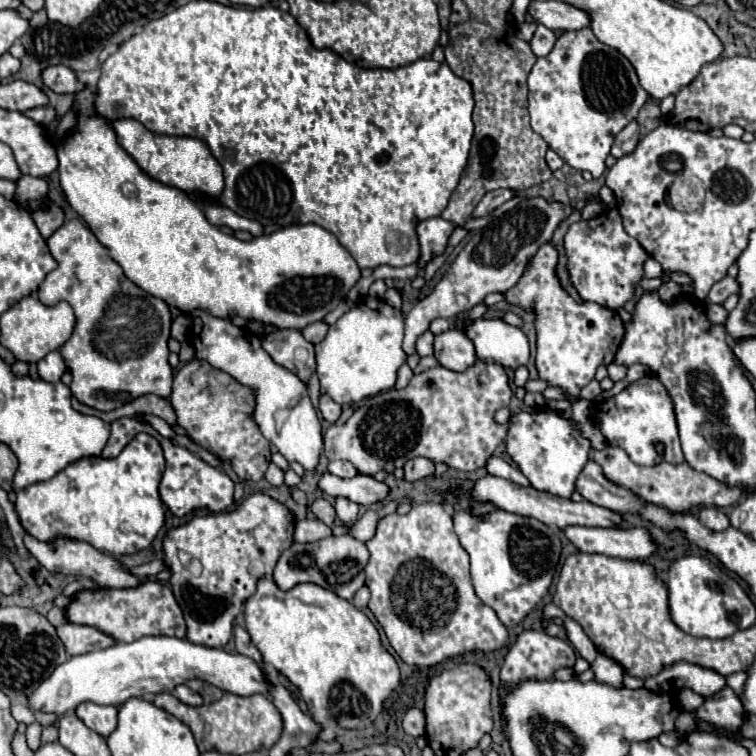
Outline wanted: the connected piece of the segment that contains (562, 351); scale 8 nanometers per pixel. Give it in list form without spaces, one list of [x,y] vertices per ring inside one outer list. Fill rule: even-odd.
[[[550,243],[542,245],[526,267],[522,279],[506,291],[506,301],[536,313],[536,367],[540,379],[550,385],[558,385],[568,395],[576,397],[580,395],[580,389],[594,379],[600,365],[610,365],[614,361],[624,335],[624,323],[616,311],[596,303],[576,303],[568,297],[554,273],[556,261],[556,249]]]

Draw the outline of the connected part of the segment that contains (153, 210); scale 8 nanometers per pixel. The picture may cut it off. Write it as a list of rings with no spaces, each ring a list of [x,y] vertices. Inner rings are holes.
[[[84,89],[84,91],[78,93],[80,119],[78,119],[76,131],[70,133],[70,135],[58,145],[58,149],[56,149],[56,151],[58,151],[58,163],[60,163],[60,165],[58,165],[60,185],[62,185],[62,191],[64,191],[66,199],[68,199],[68,203],[72,205],[72,209],[86,221],[86,225],[90,227],[90,231],[98,237],[100,245],[108,249],[110,257],[124,269],[126,277],[128,277],[134,285],[138,285],[140,289],[144,289],[146,293],[150,293],[150,295],[154,295],[154,297],[164,299],[168,305],[180,309],[182,313],[192,313],[194,309],[206,309],[208,313],[212,313],[212,315],[216,315],[216,317],[222,317],[222,319],[232,317],[232,315],[238,315],[238,317],[244,317],[244,319],[260,321],[260,323],[264,323],[264,325],[276,325],[278,329],[304,329],[304,327],[308,327],[308,325],[312,325],[312,323],[316,323],[316,321],[322,321],[332,309],[336,309],[336,305],[338,305],[338,303],[348,295],[348,291],[358,283],[358,279],[360,279],[360,267],[356,265],[356,261],[352,259],[352,255],[338,243],[338,239],[336,239],[330,231],[322,229],[320,225],[314,225],[314,223],[290,225],[290,227],[284,227],[284,229],[280,229],[280,231],[276,231],[276,233],[254,237],[254,239],[250,239],[250,241],[240,241],[240,239],[236,239],[236,237],[232,237],[232,235],[222,233],[218,227],[210,225],[210,223],[206,221],[206,217],[204,217],[202,207],[196,205],[196,201],[194,201],[188,193],[184,193],[184,191],[180,191],[180,189],[176,189],[176,187],[168,187],[168,185],[164,185],[164,183],[158,183],[158,181],[146,177],[146,175],[140,171],[140,167],[136,165],[136,161],[118,145],[116,135],[114,135],[110,123],[108,123],[102,115],[98,115],[98,113],[94,111],[92,99],[94,99],[94,95],[92,95],[88,89]],[[124,183],[134,183],[136,189],[138,189],[138,193],[136,193],[134,197],[126,197],[126,195],[122,193],[122,189],[120,189],[120,185],[124,185]]]

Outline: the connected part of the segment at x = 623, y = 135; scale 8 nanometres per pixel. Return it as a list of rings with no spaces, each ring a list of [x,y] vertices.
[[[630,121],[620,133],[618,137],[614,139],[614,145],[612,145],[612,155],[618,159],[618,157],[624,157],[628,153],[634,151],[636,143],[640,139],[640,125],[638,121]]]

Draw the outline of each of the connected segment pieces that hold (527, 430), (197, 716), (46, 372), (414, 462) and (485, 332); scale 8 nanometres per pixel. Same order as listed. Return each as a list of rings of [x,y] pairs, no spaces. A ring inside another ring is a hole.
[[[530,409],[530,411],[518,411],[508,419],[508,435],[506,435],[506,453],[512,457],[512,461],[520,467],[520,471],[528,477],[530,485],[538,491],[546,491],[558,497],[570,497],[574,491],[576,477],[588,463],[588,453],[592,451],[590,441],[582,435],[580,425],[574,419],[566,419],[560,413],[554,413],[547,409]]]
[[[158,693],[154,697],[154,705],[168,711],[176,719],[184,721],[190,731],[194,733],[198,749],[204,751],[218,751],[218,753],[232,753],[232,755],[244,755],[250,751],[266,751],[270,749],[282,735],[282,717],[274,703],[264,695],[250,695],[240,697],[232,693],[224,693],[222,699],[210,703],[192,707],[182,701],[178,701],[172,693]]]
[[[52,351],[42,361],[38,361],[38,375],[44,381],[52,381],[52,383],[60,381],[64,371],[66,371],[66,363],[64,363],[60,351]]]
[[[424,457],[410,459],[404,465],[404,481],[420,481],[424,477],[430,477],[434,473],[434,463]]]
[[[460,313],[454,319],[458,327],[476,349],[478,359],[496,361],[504,367],[520,367],[530,359],[530,343],[526,333],[520,327],[514,327],[502,319],[466,319],[466,313]]]

